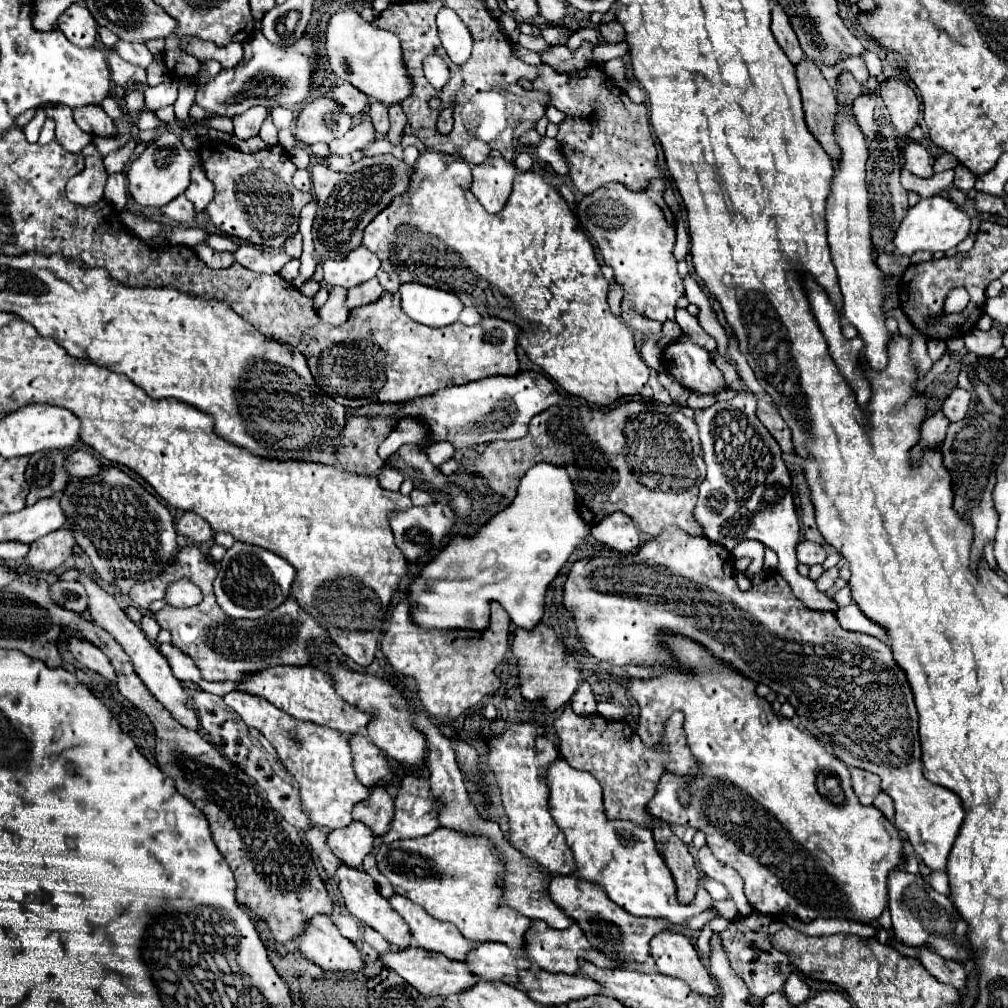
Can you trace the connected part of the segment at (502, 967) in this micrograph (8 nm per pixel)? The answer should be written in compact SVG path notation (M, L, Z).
M477 942L465 958L467 968L483 980L517 984L517 962L509 946L499 942Z

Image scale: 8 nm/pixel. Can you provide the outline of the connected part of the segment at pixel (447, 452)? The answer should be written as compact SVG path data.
M435 442L425 450L425 454L431 458L431 464L439 468L439 464L443 464L445 460L449 460L455 454L455 448L449 442Z

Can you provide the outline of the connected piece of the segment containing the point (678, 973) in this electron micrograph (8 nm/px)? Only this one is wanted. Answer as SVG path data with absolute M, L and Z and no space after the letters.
M669 930L657 934L651 940L651 956L655 958L657 970L661 974L683 980L691 990L699 994L705 996L719 994L719 988L715 986L715 980L707 972L707 968L701 964L697 950L683 934Z

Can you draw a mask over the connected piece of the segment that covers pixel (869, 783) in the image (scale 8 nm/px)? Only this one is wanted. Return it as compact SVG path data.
M849 768L851 780L853 780L853 790L859 798L861 804L873 804L875 796L881 792L881 778L859 768Z

